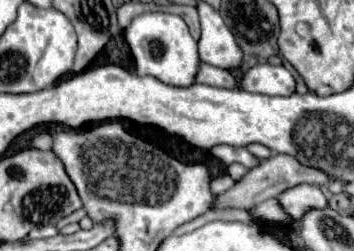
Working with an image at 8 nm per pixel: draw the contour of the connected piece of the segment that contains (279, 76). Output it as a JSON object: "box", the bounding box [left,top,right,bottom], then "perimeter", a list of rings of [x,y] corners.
{"box":[241,64,295,96],"perimeter":[[[255,64],[241,76],[241,88],[267,96],[289,96],[295,92],[295,80],[285,66]]]}

